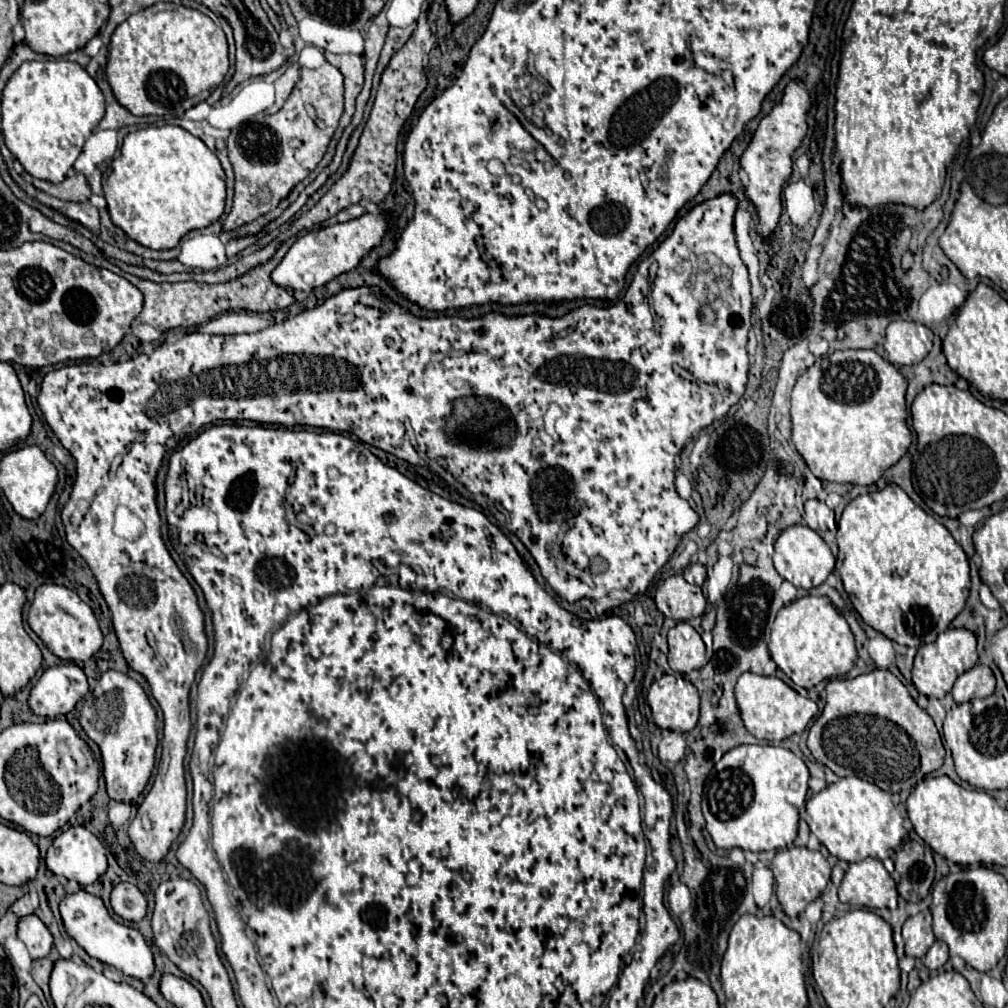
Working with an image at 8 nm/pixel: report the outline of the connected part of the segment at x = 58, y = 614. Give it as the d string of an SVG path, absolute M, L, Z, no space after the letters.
M40 585L28 613L30 629L44 641L44 645L64 661L88 661L102 647L102 631L90 609L74 591L62 585Z

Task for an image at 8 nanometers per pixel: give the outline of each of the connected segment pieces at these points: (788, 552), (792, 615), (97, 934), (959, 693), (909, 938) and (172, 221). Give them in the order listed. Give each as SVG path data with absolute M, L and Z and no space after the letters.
M806 525L786 527L774 543L774 567L794 587L812 589L824 583L826 577L832 573L832 569L835 569L835 562L836 558L832 555L830 547L824 543L824 539Z
M802 597L782 607L776 615L770 643L770 657L794 681L794 685L810 689L830 677L846 675L857 659L854 635L844 615L832 605L828 597Z
M80 889L76 893L70 893L60 901L60 915L62 915L62 921L64 921L66 933L72 939L76 939L78 945L84 947L90 957L96 957L102 963L108 963L108 965L116 967L118 971L122 971L130 977L148 979L154 973L152 951L150 951L148 943L144 941L144 937L140 935L140 931L114 921L100 897L90 895L84 889Z
M974 665L970 671L962 673L952 689L952 697L956 703L966 703L974 697L988 697L994 693L996 679L990 667L986 665Z
M922 911L918 915L908 917L902 927L902 937L906 941L906 955L922 959L928 947L932 947L932 943L936 941L930 911Z
M176 125L146 127L126 135L120 157L112 161L104 197L114 225L132 241L164 251L176 247L186 233L206 229L222 217L226 203L224 179L218 157L204 141Z

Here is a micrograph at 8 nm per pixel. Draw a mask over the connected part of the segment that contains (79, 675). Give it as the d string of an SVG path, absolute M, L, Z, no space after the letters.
M62 663L42 673L30 691L28 705L32 713L54 719L72 711L86 693L88 681L84 671L76 663Z

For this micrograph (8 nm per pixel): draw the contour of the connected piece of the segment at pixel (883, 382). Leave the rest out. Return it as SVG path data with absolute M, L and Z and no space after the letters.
M834 351L806 369L792 391L792 441L808 469L822 481L872 485L906 455L912 433L906 423L906 379L876 351Z

